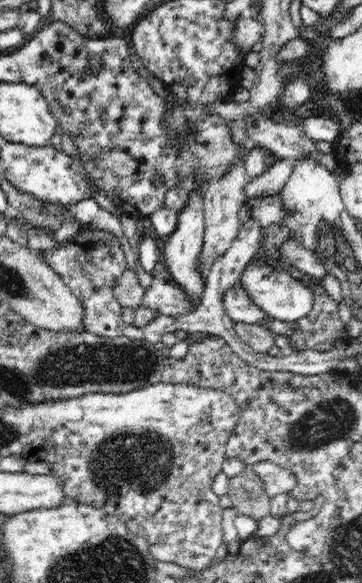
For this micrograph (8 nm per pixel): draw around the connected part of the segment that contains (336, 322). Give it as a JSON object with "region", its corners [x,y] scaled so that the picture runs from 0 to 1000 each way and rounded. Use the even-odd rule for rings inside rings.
{"region":[[[856,489],[870,506],[865,532],[815,552],[820,569],[798,578],[820,600],[867,599],[906,602],[939,580],[950,554],[939,549],[936,530],[906,508],[895,492]]]}

